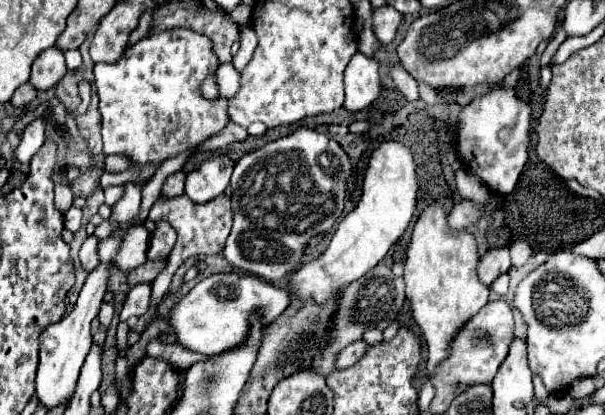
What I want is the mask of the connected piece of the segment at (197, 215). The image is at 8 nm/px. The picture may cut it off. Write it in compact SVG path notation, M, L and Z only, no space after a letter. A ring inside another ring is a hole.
M221 193L221 197L215 197L213 201L207 201L207 203L193 203L187 195L181 195L181 197L165 198L159 196L157 203L151 207L149 211L149 219L151 221L159 221L159 219L169 219L169 223L173 225L177 233L177 239L173 251L169 253L167 257L167 265L165 269L157 275L157 279L153 281L153 295L151 295L151 303L149 303L149 309L145 315L139 317L137 325L131 327L131 331L135 333L141 333L149 321L153 319L155 311L157 311L157 305L161 301L161 297L169 291L169 285L171 285L171 279L175 275L175 271L183 265L185 259L189 257L195 257L195 255L215 255L215 253L221 253L223 245L225 245L225 239L231 231L231 225L233 225L233 207L231 207L231 197L227 193Z

